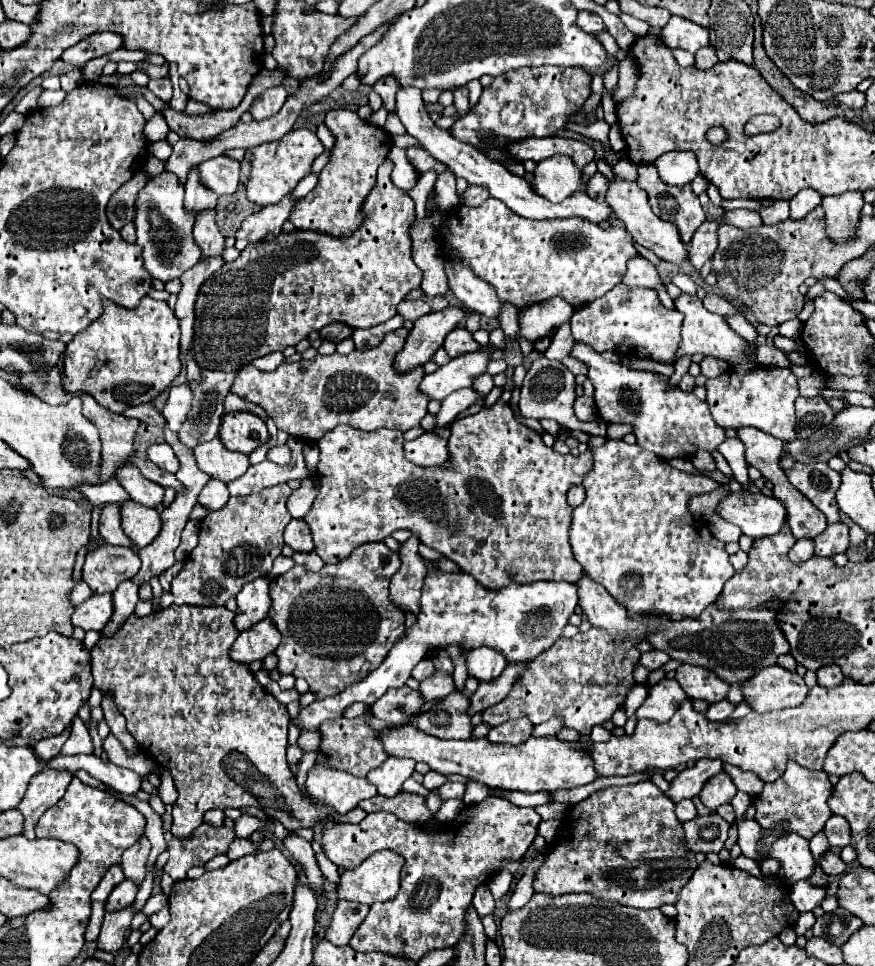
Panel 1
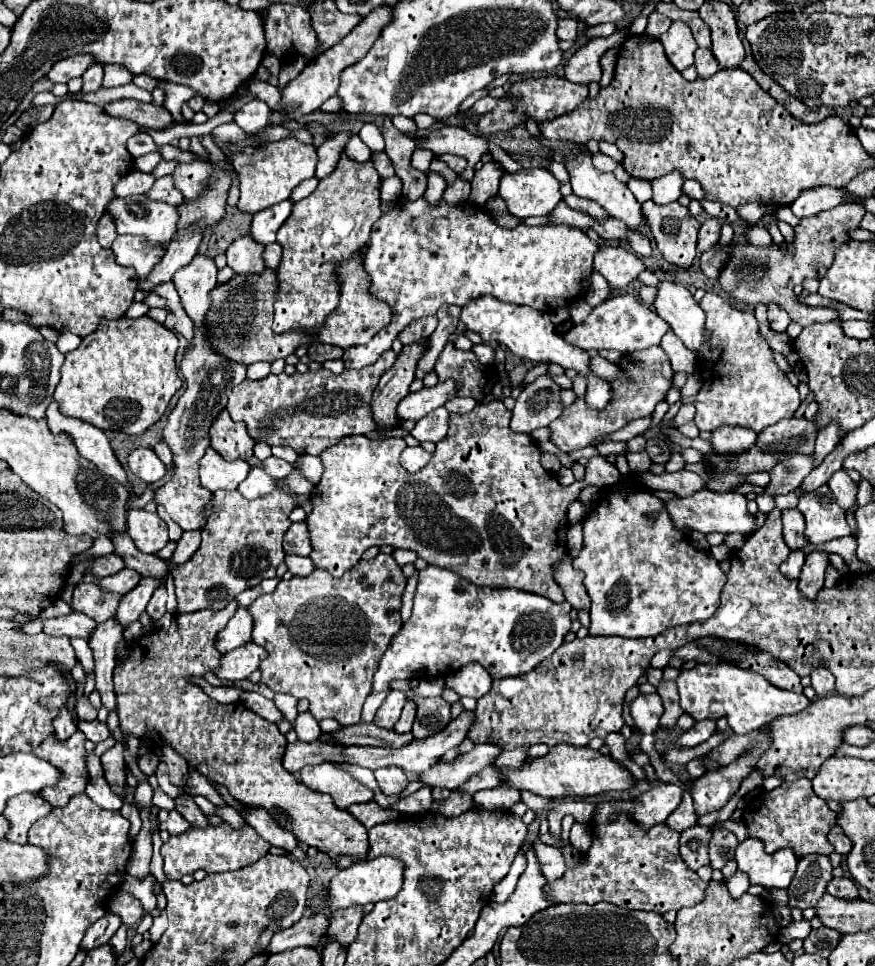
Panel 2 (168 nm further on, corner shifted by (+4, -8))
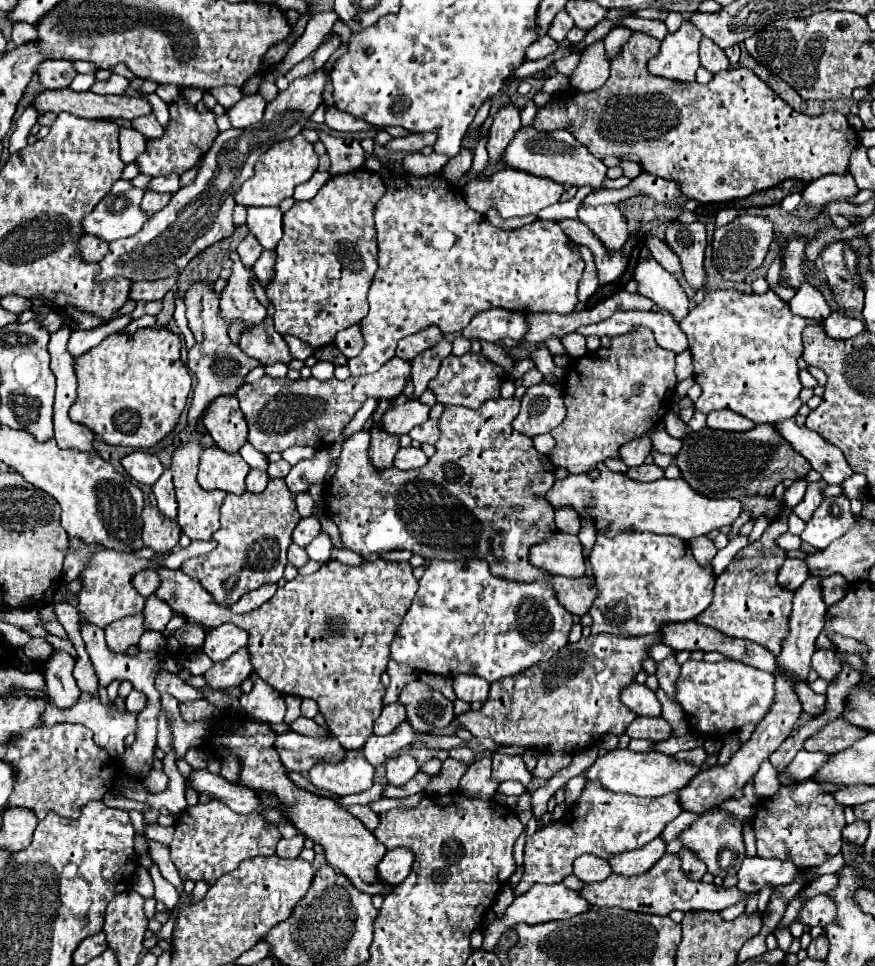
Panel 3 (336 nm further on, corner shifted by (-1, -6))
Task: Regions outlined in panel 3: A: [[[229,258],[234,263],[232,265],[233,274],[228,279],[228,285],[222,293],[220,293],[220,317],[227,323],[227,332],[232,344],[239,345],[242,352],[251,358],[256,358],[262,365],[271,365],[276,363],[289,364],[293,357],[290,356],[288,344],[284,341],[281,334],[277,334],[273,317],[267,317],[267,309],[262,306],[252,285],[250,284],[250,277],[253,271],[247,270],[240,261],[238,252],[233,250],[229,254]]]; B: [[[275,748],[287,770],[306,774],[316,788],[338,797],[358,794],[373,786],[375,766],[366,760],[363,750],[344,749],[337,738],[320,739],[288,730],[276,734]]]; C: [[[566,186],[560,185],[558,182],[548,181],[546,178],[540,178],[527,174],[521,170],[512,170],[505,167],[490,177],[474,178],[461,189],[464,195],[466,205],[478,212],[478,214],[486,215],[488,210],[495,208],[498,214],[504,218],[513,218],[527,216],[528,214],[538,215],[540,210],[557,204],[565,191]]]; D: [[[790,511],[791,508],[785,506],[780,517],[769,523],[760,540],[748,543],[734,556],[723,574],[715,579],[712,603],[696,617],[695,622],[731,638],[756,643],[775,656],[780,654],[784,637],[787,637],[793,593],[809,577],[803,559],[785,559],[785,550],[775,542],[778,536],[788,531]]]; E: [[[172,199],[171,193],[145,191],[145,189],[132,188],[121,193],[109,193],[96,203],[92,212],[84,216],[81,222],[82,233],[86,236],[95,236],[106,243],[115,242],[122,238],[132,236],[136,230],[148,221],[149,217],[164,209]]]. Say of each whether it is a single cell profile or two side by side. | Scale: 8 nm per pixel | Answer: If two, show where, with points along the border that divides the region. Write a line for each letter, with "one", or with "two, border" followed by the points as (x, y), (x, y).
A: two, border (267, 317), (248, 329), (239, 338), (239, 344)
B: two, border (347, 749), (342, 760), (336, 762), (317, 762), (305, 773)
C: one
D: two, border (784, 558), (777, 571), (776, 581), (784, 589), (792, 593)
E: two, border (145, 191), (139, 202), (139, 207), (149, 216)

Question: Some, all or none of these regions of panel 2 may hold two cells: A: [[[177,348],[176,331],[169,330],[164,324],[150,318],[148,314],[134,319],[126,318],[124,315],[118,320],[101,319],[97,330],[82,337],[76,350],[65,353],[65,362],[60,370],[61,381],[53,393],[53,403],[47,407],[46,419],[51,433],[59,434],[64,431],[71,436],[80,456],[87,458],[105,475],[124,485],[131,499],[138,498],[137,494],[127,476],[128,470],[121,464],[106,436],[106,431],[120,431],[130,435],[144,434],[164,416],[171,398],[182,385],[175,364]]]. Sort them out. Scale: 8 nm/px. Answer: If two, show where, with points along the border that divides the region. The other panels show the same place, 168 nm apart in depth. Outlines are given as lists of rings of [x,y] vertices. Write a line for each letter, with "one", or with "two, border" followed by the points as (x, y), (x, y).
A: two, border (54, 400), (58, 409), (63, 414), (83, 419), (105, 431)

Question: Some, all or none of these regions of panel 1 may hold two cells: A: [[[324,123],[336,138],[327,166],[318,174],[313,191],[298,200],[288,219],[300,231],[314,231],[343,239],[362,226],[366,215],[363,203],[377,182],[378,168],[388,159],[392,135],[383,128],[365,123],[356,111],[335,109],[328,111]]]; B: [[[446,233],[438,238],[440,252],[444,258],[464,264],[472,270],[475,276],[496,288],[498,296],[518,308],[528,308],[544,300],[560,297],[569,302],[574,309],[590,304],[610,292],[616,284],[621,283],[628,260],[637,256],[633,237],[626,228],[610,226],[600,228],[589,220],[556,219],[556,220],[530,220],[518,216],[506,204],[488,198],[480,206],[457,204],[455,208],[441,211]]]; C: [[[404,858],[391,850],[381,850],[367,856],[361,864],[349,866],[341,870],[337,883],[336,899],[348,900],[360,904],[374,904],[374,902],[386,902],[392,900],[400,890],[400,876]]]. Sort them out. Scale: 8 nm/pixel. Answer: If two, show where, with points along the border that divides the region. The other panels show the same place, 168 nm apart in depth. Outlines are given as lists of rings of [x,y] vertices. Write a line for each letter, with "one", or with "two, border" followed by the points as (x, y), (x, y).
A: one
B: one
C: one

